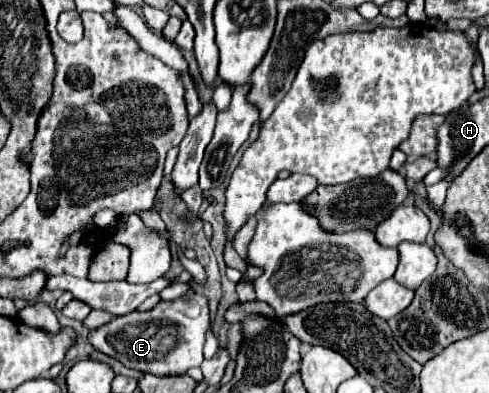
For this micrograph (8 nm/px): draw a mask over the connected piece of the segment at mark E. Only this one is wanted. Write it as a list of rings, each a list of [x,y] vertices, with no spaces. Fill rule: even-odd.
[[[189,290],[183,298],[171,302],[159,302],[151,310],[133,310],[125,316],[113,318],[105,326],[93,330],[89,334],[89,342],[103,354],[117,358],[123,366],[165,376],[165,374],[185,374],[193,366],[201,366],[203,362],[203,344],[205,334],[211,326],[209,302],[203,294]],[[169,324],[177,324],[177,340],[175,346],[167,352],[167,336]]]

